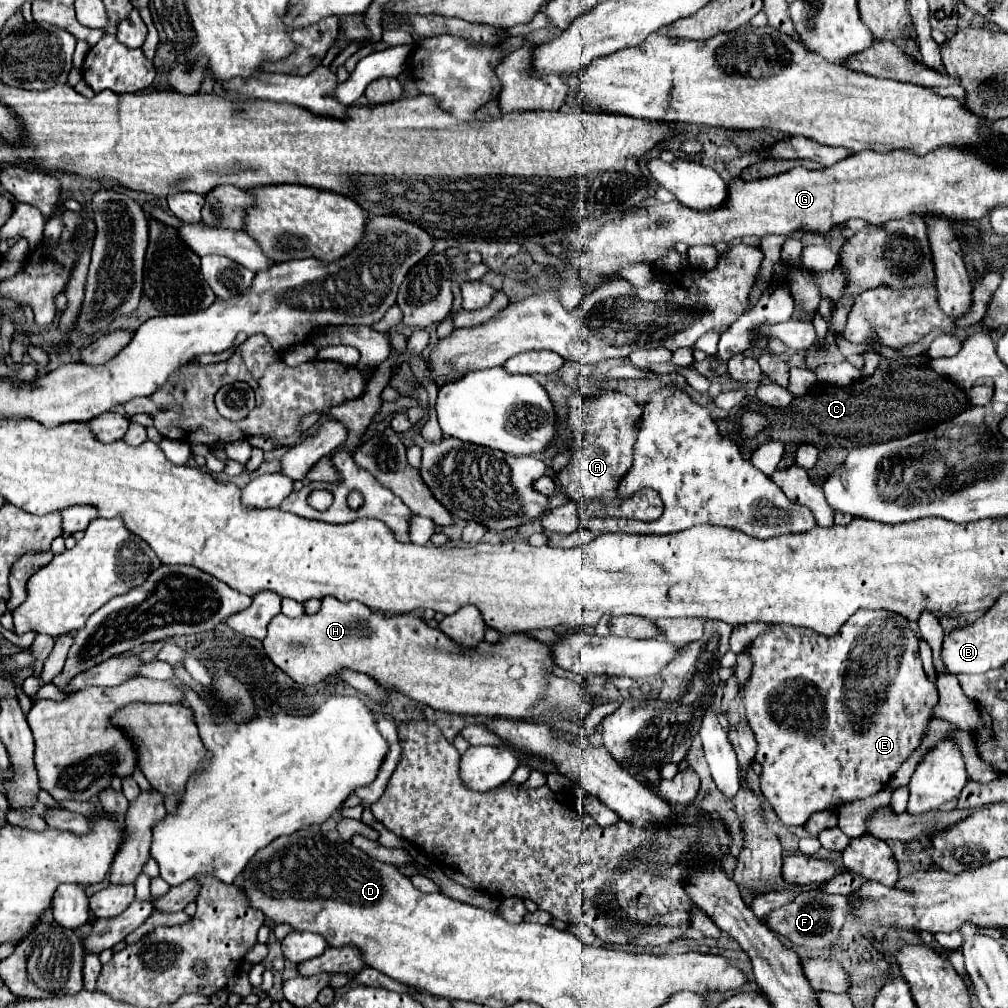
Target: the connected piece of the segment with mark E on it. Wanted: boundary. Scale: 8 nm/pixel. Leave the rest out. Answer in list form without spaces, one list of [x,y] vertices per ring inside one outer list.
[[[858,611],[854,613],[836,635],[818,635],[816,631],[806,631],[798,627],[786,627],[782,623],[772,623],[768,629],[764,629],[750,645],[748,649],[752,657],[752,671],[742,689],[736,693],[736,697],[730,701],[726,709],[726,721],[728,725],[736,725],[740,721],[738,705],[744,705],[746,723],[750,731],[754,733],[754,739],[758,743],[754,763],[762,767],[760,775],[760,791],[764,799],[770,803],[778,819],[786,825],[804,825],[812,813],[818,811],[832,811],[832,803],[852,803],[858,799],[866,799],[870,795],[876,795],[882,791],[896,769],[914,753],[916,747],[920,747],[922,739],[926,737],[928,725],[934,717],[934,707],[938,703],[938,689],[934,683],[930,683],[924,675],[922,661],[918,655],[918,637],[914,631],[910,631],[908,621],[902,615],[890,615],[890,611]]]

